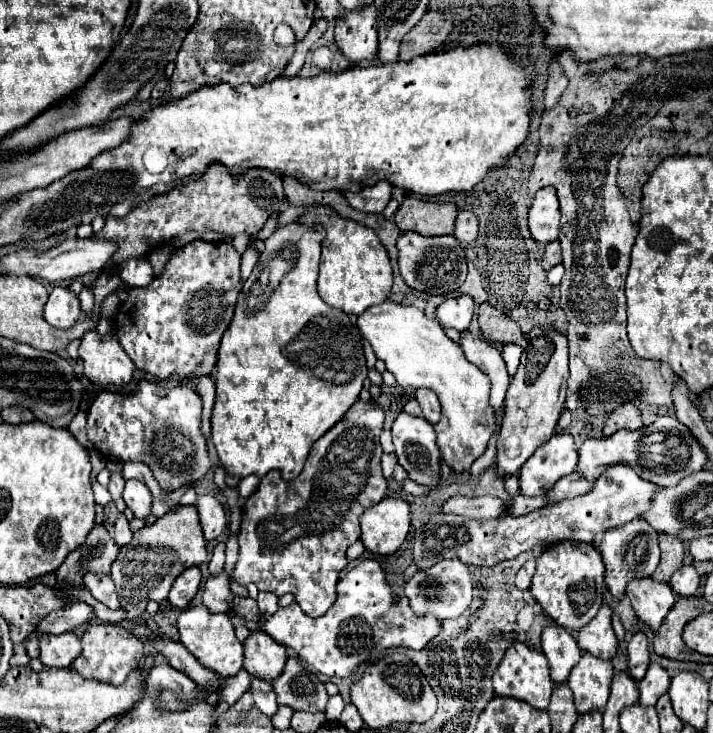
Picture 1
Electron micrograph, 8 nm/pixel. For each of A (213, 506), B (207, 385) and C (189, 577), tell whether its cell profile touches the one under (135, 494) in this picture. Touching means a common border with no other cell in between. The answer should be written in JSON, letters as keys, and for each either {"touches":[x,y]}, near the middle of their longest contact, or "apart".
{"A":"apart","B":"apart","C":"apart"}

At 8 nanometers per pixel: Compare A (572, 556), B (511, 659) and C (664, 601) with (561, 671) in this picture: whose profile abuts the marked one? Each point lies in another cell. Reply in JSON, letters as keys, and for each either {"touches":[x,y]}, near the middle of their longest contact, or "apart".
{"A":{"touches":[559,625]},"B":{"touches":[548,667]},"C":"apart"}

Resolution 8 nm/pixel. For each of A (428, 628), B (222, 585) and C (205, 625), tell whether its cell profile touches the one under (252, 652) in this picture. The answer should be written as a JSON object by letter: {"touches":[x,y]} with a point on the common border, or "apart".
{"A":{"touches":[270,637]},"B":"apart","C":{"touches":[243,655]}}

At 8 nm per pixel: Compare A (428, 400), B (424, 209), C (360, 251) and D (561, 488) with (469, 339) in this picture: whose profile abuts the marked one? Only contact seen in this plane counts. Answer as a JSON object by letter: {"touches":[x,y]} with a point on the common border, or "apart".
{"A":"apart","B":"apart","C":"apart","D":"apart"}

